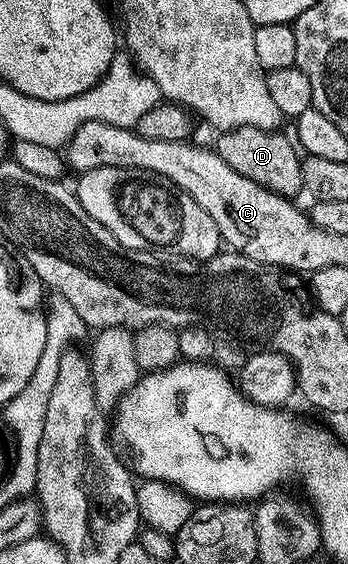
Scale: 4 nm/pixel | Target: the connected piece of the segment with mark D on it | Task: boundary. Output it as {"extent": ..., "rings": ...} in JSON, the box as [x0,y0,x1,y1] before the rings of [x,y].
{"extent":[215,126,304,200],"rings":[[[243,126],[233,130],[219,131],[215,137],[216,154],[222,156],[223,162],[230,164],[230,168],[234,168],[238,176],[246,176],[246,180],[254,180],[254,184],[289,200],[295,199],[297,197],[295,194],[304,190],[302,168],[300,167],[301,155],[293,139],[289,135],[288,139],[284,132]]]}

